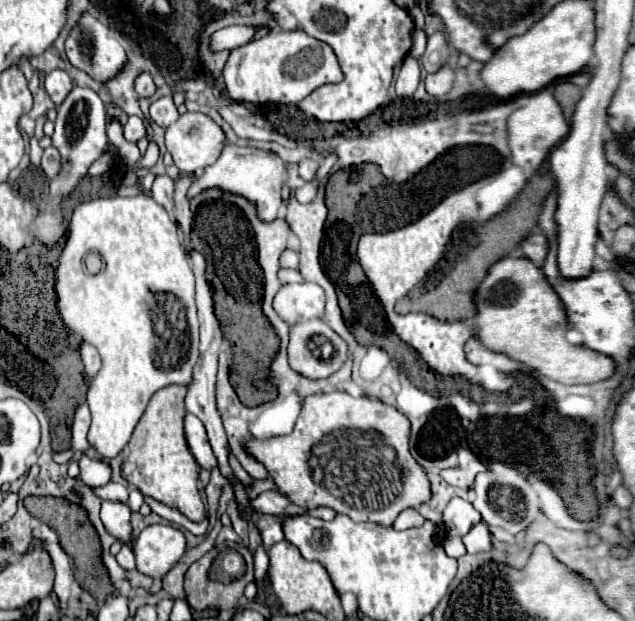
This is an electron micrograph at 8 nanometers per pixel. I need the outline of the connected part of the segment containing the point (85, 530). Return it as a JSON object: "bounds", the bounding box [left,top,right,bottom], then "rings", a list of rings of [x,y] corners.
{"bounds":[23,496,113,602],"rings":[[[27,496],[23,500],[23,504],[31,516],[45,522],[51,530],[55,530],[55,534],[59,536],[61,548],[73,560],[73,576],[79,582],[79,586],[83,590],[87,590],[95,602],[103,602],[107,596],[111,596],[113,586],[105,574],[105,568],[101,566],[101,544],[99,544],[95,528],[91,526],[91,522],[87,518],[87,512],[79,504],[73,504],[73,502],[67,502],[61,498],[49,498],[49,496],[47,498]]]}

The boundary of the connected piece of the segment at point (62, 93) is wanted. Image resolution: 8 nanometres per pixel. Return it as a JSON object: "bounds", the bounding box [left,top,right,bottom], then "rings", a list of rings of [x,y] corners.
{"bounds":[43,70,73,106],"rings":[[[51,70],[47,72],[45,76],[45,82],[43,82],[43,88],[45,92],[49,94],[49,98],[53,100],[55,106],[61,106],[61,102],[67,98],[67,94],[73,90],[73,82],[71,78],[67,76],[67,72],[63,70]]]}

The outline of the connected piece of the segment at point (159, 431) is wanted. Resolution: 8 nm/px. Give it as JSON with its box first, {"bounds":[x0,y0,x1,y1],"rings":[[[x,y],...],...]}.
{"bounds":[121,386,203,514],"rings":[[[165,386],[153,394],[145,414],[141,416],[135,432],[129,440],[129,454],[123,460],[121,474],[133,484],[143,496],[151,496],[169,508],[187,514],[187,508],[203,508],[201,494],[197,490],[199,466],[193,460],[183,430],[185,418],[185,386]]]}

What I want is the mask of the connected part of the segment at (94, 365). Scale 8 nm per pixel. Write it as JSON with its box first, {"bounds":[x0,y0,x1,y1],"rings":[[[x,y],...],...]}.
{"bounds":[81,342,101,378],"rings":[[[83,342],[81,346],[81,358],[83,358],[83,364],[85,364],[85,374],[89,378],[93,378],[97,374],[97,370],[101,368],[101,358],[99,358],[99,352],[95,346]]]}

